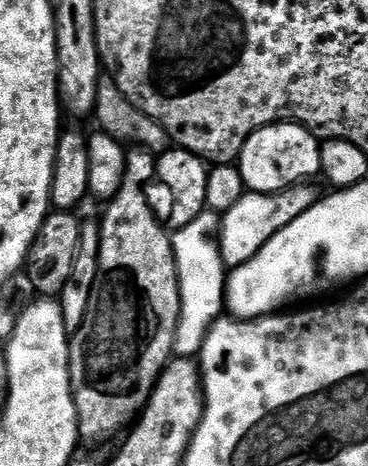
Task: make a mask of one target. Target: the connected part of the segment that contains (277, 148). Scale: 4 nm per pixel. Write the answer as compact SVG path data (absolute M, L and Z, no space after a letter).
M277 123L255 129L240 149L238 168L245 190L254 193L281 193L320 173L321 142L295 123Z

